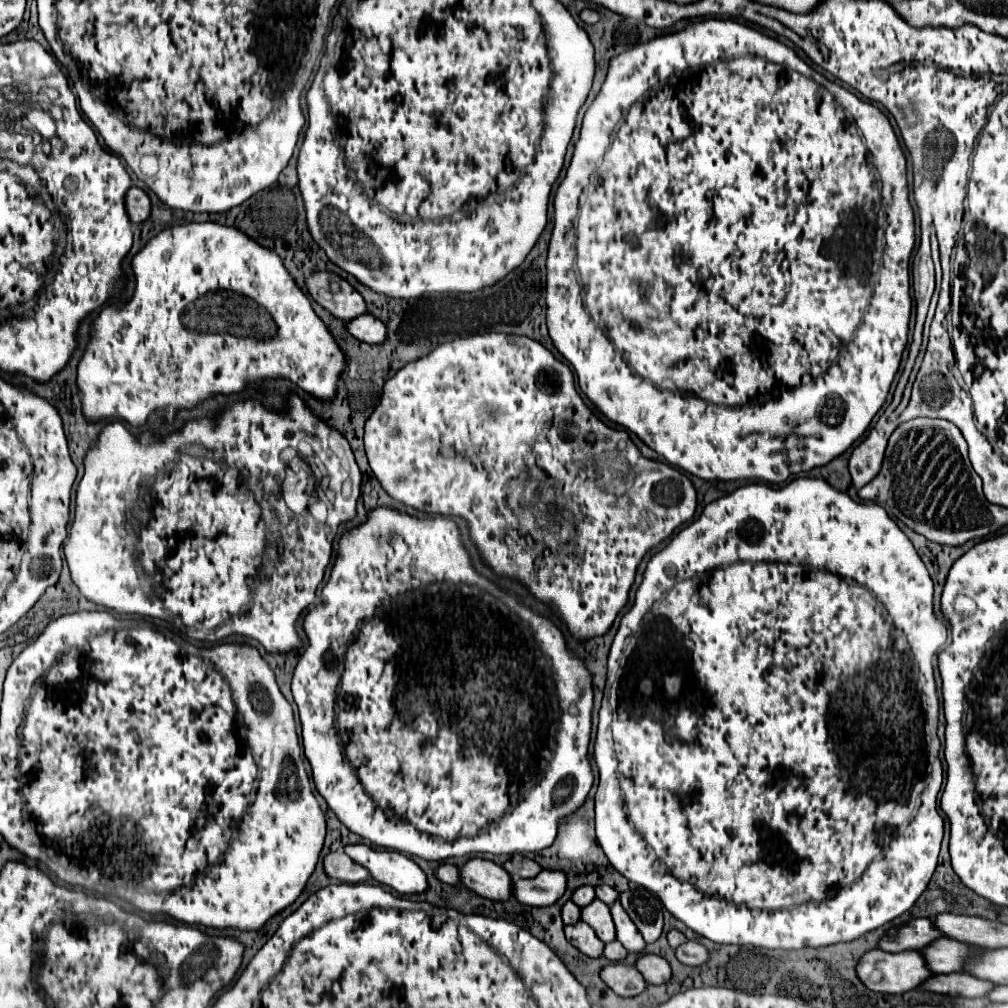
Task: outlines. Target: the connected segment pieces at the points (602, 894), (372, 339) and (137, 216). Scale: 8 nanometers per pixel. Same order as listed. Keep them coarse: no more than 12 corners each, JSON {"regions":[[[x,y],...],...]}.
{"regions":[[[608,885],[596,887],[596,897],[606,905],[618,899],[618,891]],[[370,313],[346,323],[348,333],[364,343],[382,343],[384,323]],[[128,189],[126,211],[132,223],[144,223],[152,211],[148,195]]]}

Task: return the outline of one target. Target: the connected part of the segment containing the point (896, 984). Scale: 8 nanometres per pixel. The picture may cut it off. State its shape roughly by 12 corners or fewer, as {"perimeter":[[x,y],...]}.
{"perimeter":[[866,951],[858,979],[904,993],[930,977],[918,951]]}

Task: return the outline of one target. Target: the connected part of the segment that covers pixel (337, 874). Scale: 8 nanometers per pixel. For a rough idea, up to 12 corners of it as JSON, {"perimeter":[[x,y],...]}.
{"perimeter":[[342,851],[324,857],[328,877],[362,883],[370,879],[364,867]]}

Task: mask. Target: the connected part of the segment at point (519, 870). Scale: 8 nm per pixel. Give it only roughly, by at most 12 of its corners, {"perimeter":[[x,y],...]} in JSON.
{"perimeter":[[512,855],[504,869],[514,877],[536,877],[540,865],[524,855]]}

